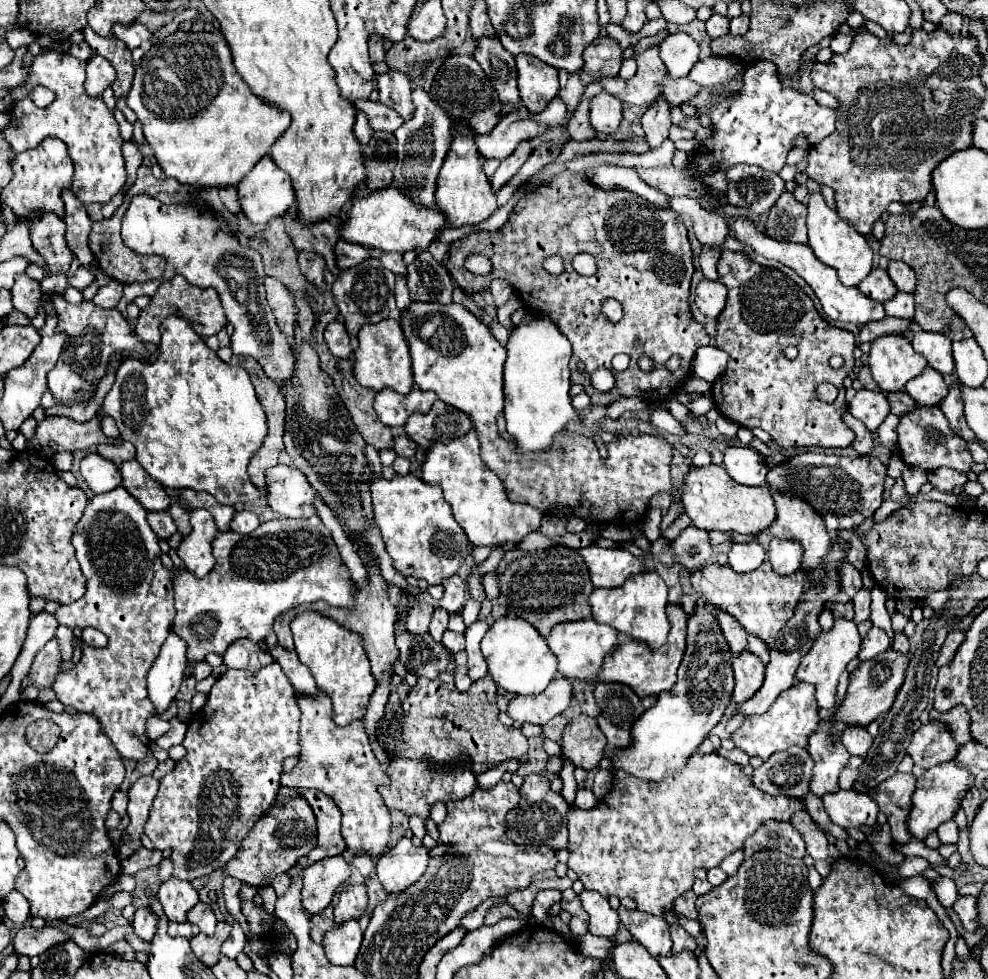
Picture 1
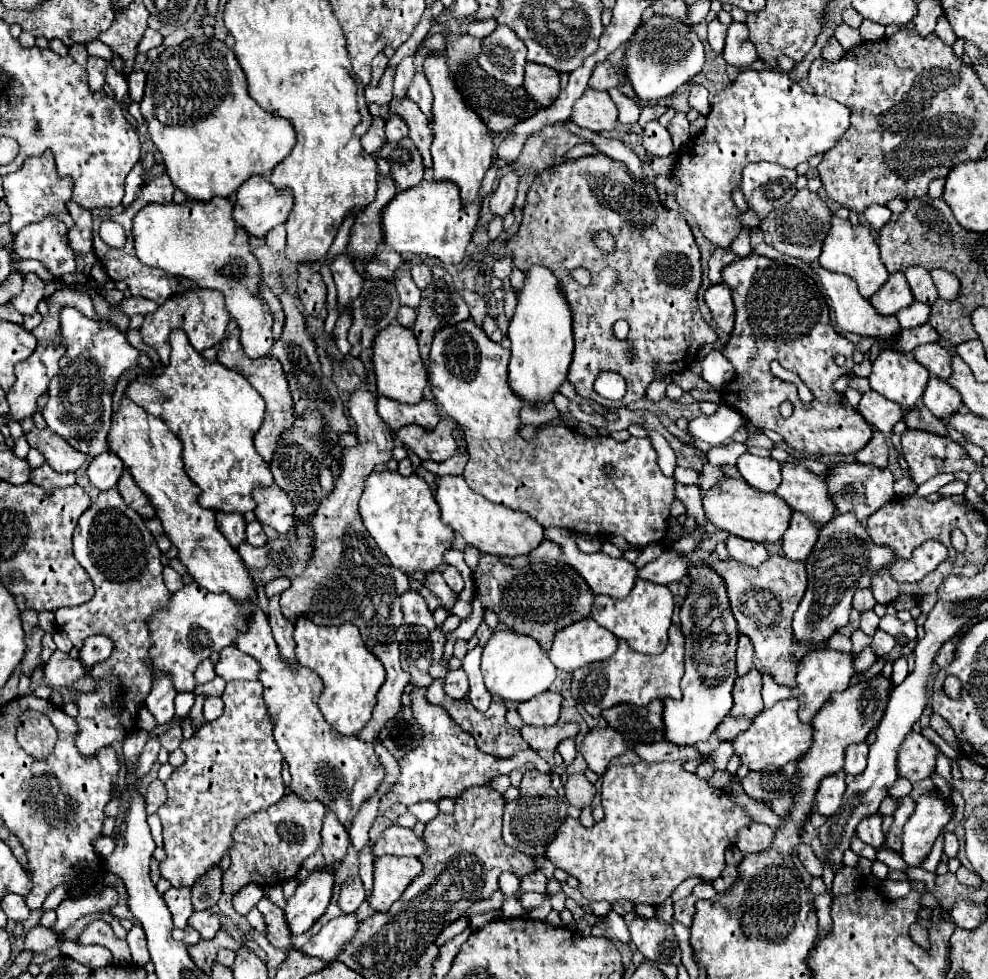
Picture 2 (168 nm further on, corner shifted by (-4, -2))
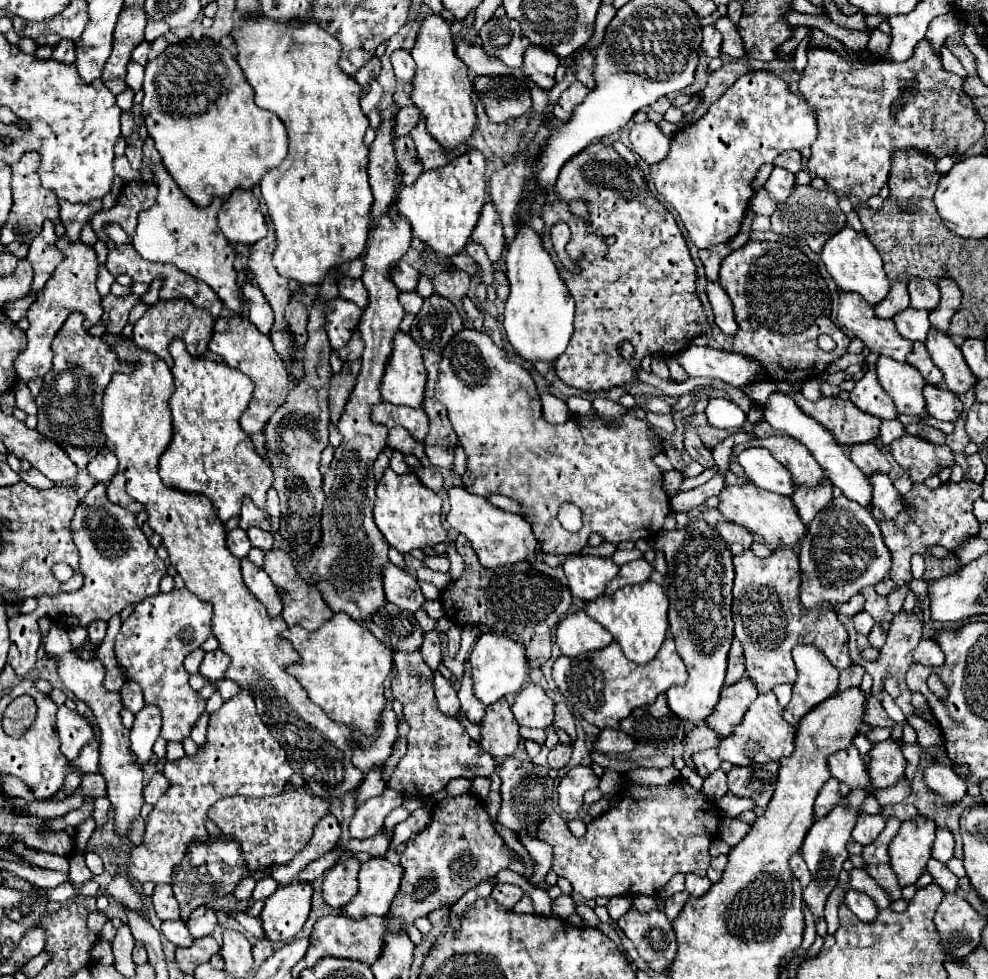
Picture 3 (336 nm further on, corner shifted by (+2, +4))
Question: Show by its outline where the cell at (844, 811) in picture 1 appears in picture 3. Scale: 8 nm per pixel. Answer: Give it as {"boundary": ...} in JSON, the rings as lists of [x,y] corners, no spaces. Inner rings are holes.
{"boundary":[[[862,814],[858,818],[858,824],[854,826],[852,840],[856,840],[862,846],[874,842],[878,838],[878,834],[884,830],[884,822],[886,820],[882,814]]]}

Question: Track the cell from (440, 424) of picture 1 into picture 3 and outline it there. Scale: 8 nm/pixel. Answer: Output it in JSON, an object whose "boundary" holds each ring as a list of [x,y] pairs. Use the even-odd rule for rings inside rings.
{"boundary":[[[396,426],[396,428],[390,428],[390,434],[388,434],[388,446],[402,452],[402,454],[414,454],[418,458],[424,456],[424,444],[418,442],[416,438],[410,436],[410,432],[402,426]]]}

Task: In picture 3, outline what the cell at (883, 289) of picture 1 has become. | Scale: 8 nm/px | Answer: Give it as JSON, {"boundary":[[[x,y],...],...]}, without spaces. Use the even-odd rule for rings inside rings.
{"boundary":[[[894,280],[890,284],[890,292],[886,294],[886,298],[874,306],[874,312],[878,318],[894,318],[894,314],[898,314],[908,306],[910,306],[910,296],[906,284],[902,280]]]}

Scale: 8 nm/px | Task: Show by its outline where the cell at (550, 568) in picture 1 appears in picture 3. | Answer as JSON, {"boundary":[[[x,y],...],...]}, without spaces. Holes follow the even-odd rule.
{"boundary":[[[460,534],[456,538],[456,550],[464,558],[466,570],[460,580],[452,582],[442,594],[442,606],[446,616],[454,624],[488,624],[496,634],[506,634],[530,650],[532,668],[540,668],[552,650],[552,634],[558,622],[572,606],[570,588],[556,578],[542,574],[530,566],[530,562],[516,562],[502,568],[484,568],[470,546]]]}

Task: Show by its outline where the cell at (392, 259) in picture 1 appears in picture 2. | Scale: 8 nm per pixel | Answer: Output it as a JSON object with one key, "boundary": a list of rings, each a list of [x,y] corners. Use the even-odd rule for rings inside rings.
{"boundary":[[[406,264],[402,270],[398,270],[396,274],[396,292],[400,298],[402,306],[410,306],[410,308],[418,308],[420,304],[420,288],[414,284],[412,276],[410,276],[410,264]]]}

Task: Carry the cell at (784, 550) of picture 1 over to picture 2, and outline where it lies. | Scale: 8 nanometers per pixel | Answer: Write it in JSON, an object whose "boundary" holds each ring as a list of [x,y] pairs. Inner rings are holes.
{"boundary":[[[794,512],[792,520],[790,520],[790,528],[786,530],[786,534],[782,538],[786,556],[790,560],[804,562],[818,538],[818,530],[820,528],[814,522],[808,522],[808,518],[804,518],[804,514]]]}

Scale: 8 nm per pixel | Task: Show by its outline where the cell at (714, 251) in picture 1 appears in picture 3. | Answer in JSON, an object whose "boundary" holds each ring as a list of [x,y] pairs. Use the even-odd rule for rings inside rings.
{"boundary":[[[738,234],[738,236],[734,236],[732,240],[728,240],[726,244],[718,244],[718,246],[714,246],[714,248],[710,248],[710,250],[700,250],[698,256],[700,256],[700,260],[702,260],[704,268],[706,268],[706,278],[708,278],[710,282],[716,282],[716,280],[718,280],[718,270],[720,270],[722,260],[724,260],[728,254],[732,254],[734,250],[742,248],[746,242],[748,242],[748,240],[742,240],[742,234]]]}

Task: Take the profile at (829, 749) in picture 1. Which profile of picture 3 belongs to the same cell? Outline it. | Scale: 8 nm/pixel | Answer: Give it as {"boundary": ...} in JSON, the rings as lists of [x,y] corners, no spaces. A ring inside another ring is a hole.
{"boundary":[[[830,778],[830,780],[822,786],[822,790],[820,790],[818,798],[816,798],[814,816],[816,816],[816,818],[826,816],[826,812],[830,812],[830,808],[838,802],[838,796],[840,796],[840,782],[838,782],[836,778]]]}

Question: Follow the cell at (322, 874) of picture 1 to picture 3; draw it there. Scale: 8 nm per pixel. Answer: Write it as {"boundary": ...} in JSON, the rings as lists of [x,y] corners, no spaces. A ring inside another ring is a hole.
{"boundary":[[[292,882],[288,886],[278,886],[274,896],[266,900],[260,912],[262,928],[268,940],[290,940],[302,930],[310,914],[312,892],[312,882]]]}

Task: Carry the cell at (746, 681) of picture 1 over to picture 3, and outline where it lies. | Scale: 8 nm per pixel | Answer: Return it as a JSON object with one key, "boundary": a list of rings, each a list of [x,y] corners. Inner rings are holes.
{"boundary":[[[742,678],[732,686],[724,686],[718,708],[710,714],[710,728],[714,728],[722,738],[734,732],[734,726],[738,726],[748,712],[750,704],[756,700],[758,690],[754,688],[754,682],[750,678]]]}

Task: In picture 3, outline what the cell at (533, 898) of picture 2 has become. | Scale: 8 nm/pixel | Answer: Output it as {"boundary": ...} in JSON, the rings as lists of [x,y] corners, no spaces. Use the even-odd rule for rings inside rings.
{"boundary":[[[502,884],[502,886],[494,886],[492,890],[492,898],[506,910],[512,910],[514,904],[522,898],[524,890],[520,886],[510,886],[510,884]]]}

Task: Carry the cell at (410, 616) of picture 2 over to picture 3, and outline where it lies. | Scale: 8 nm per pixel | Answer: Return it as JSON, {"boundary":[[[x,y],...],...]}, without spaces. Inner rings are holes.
{"boundary":[[[388,564],[382,574],[384,574],[384,592],[392,604],[396,604],[400,610],[408,610],[408,612],[416,612],[422,606],[424,594],[420,590],[416,578],[412,578],[404,570],[396,568],[394,564]]]}

